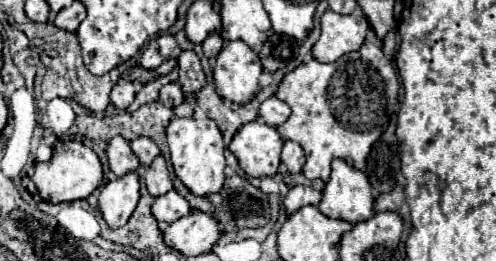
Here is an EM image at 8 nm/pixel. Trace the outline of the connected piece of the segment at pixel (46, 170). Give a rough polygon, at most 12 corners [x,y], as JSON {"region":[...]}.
{"region":[[62,142],[32,176],[42,200],[74,202],[102,184],[96,152]]}

